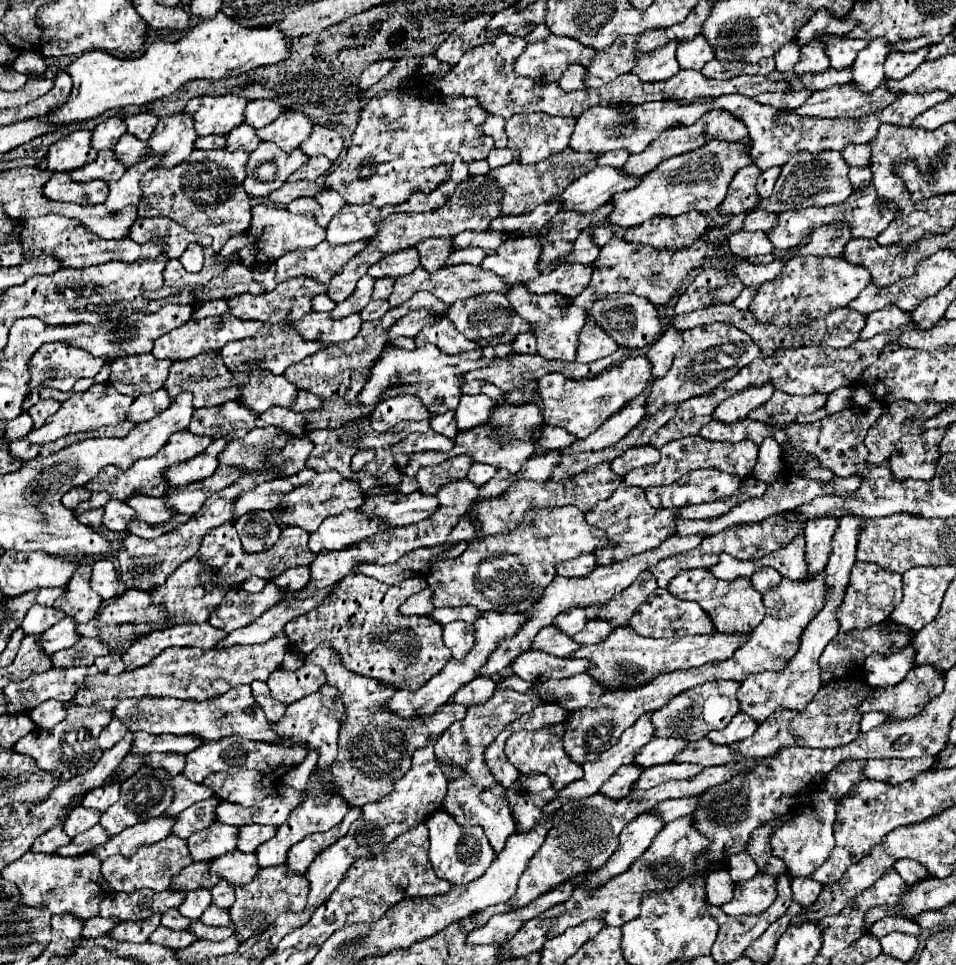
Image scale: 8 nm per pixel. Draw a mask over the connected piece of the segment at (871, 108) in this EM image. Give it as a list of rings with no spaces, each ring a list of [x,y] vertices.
[[[853,84],[829,86],[827,90],[813,92],[811,98],[793,112],[819,118],[861,118],[889,106],[895,98],[897,94],[885,94],[885,84],[873,90],[873,94],[857,94]]]

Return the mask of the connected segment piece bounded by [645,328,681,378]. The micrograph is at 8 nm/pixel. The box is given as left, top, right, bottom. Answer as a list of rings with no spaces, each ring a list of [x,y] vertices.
[[[669,328],[653,346],[649,346],[649,350],[645,352],[649,364],[651,364],[651,374],[653,378],[661,378],[671,362],[673,362],[673,354],[681,348],[681,332]]]

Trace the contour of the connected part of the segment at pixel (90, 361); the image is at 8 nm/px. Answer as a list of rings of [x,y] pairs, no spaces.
[[[65,342],[45,344],[29,362],[29,386],[45,384],[47,388],[69,392],[79,378],[95,378],[105,362],[107,358],[95,358],[87,350]]]

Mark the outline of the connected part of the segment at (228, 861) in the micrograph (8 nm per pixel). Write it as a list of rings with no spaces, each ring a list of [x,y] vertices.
[[[239,850],[223,854],[221,858],[215,858],[209,866],[211,874],[217,874],[221,880],[229,882],[235,888],[249,884],[251,878],[257,874],[257,870],[259,870],[257,856],[241,854]]]

